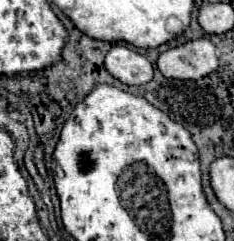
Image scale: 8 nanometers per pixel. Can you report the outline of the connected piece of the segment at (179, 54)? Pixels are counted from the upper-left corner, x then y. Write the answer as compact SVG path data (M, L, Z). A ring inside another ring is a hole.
M193 39L163 51L157 67L171 79L201 79L217 69L217 47L205 39Z

